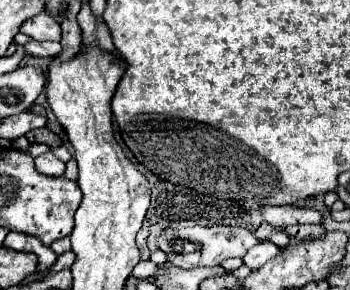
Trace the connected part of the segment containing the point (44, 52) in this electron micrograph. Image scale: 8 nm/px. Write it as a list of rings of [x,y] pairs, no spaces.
[[[30,40],[24,48],[26,48],[28,54],[40,56],[40,58],[46,58],[46,60],[56,58],[62,52],[60,42],[36,42],[36,40]]]

